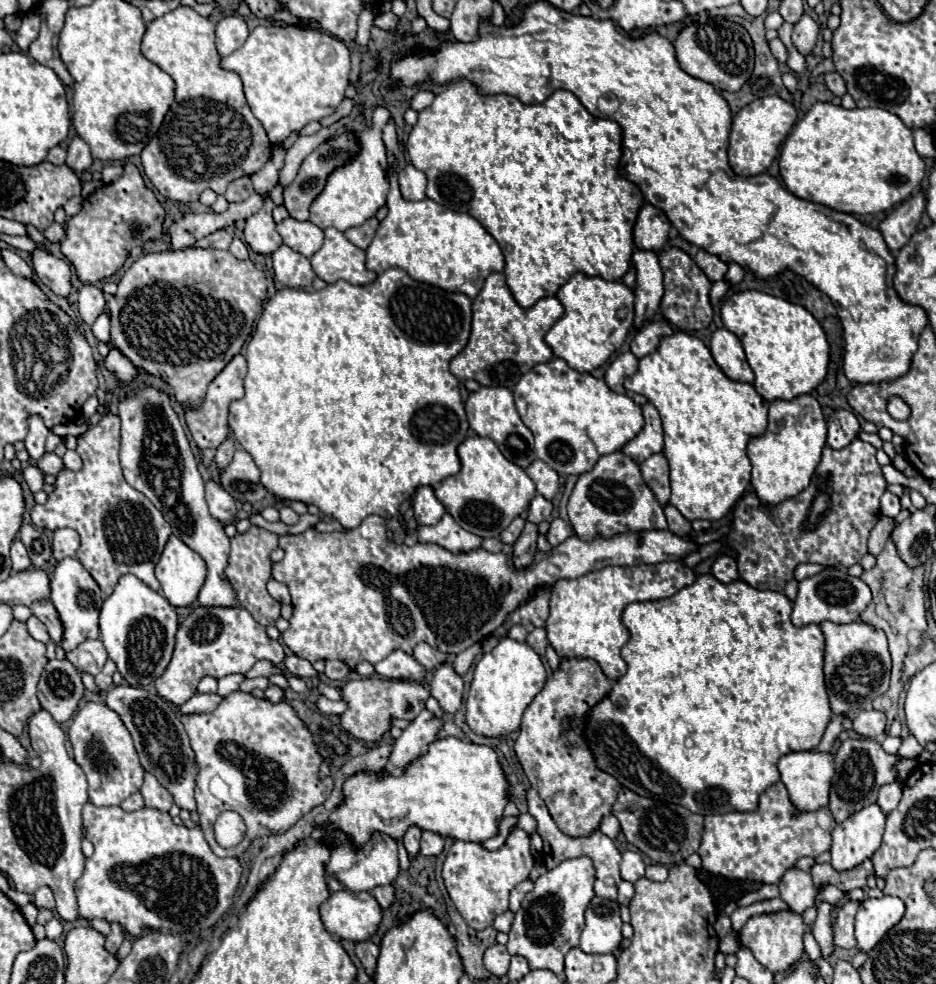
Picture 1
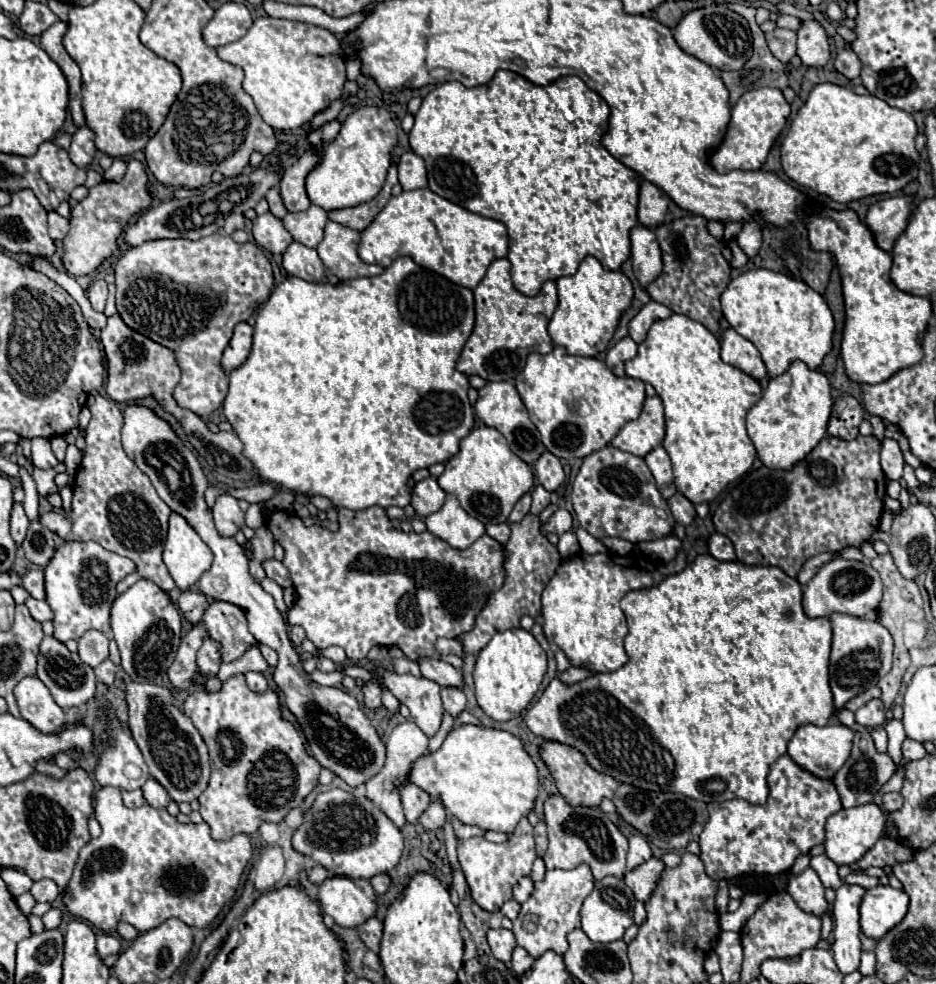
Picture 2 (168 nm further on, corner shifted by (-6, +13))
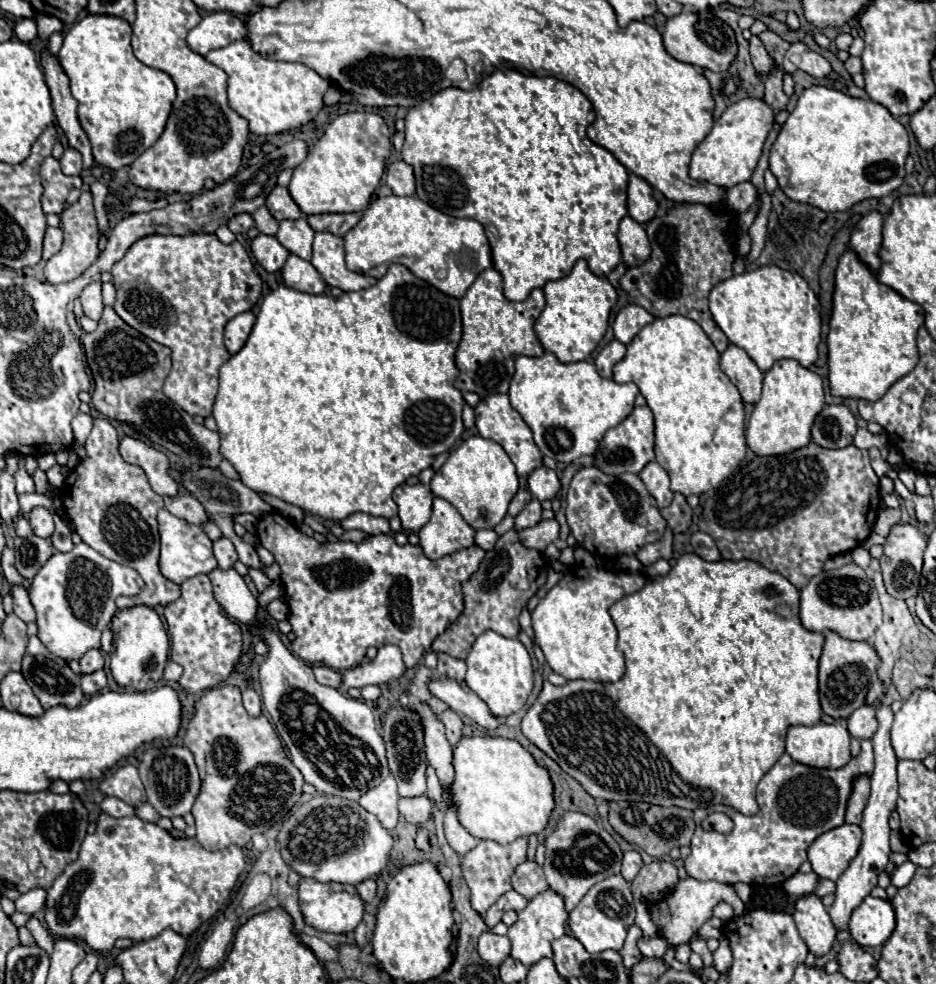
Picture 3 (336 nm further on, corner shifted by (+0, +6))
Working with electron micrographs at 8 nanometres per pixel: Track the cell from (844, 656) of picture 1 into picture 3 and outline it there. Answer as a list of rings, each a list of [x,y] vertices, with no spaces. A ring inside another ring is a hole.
[[[826,631],[826,643],[824,643],[824,651],[820,657],[820,703],[822,703],[822,711],[834,719],[844,719],[852,711],[862,707],[864,697],[870,689],[872,675],[876,673],[878,665],[880,665],[880,657],[868,641],[852,641],[852,639],[840,637],[836,631]]]

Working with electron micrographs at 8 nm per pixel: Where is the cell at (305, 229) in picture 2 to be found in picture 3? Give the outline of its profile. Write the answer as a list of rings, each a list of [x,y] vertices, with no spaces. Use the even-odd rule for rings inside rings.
[[[300,217],[296,221],[280,221],[276,239],[294,255],[302,259],[312,257],[312,239],[314,239],[314,229],[308,225],[306,217]]]

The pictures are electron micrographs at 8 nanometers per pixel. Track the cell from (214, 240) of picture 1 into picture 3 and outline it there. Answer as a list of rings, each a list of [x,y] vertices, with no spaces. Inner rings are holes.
[[[242,213],[242,215],[236,215],[236,217],[232,217],[230,221],[228,221],[228,229],[232,231],[232,233],[246,233],[250,227],[254,225],[254,219],[252,219],[252,215],[248,215],[248,213]]]

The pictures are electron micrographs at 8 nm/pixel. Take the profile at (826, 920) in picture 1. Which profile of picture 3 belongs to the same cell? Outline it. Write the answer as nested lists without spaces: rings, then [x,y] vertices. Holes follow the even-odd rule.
[[[814,871],[812,873],[794,873],[790,879],[784,881],[784,889],[796,897],[800,893],[816,891],[818,883],[820,883],[820,877]]]

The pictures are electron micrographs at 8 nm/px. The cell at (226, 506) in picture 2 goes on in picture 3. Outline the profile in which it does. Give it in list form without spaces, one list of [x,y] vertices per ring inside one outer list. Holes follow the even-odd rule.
[[[222,535],[220,539],[214,541],[214,557],[216,557],[220,569],[230,569],[236,563],[238,555],[236,555],[236,549],[228,537]]]

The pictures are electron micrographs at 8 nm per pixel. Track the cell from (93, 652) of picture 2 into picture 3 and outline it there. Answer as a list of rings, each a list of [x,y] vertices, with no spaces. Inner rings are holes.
[[[90,649],[90,651],[86,651],[86,653],[82,655],[82,659],[80,659],[82,675],[94,673],[94,671],[98,671],[98,669],[102,669],[102,667],[104,667],[104,657],[102,657],[100,649]]]

